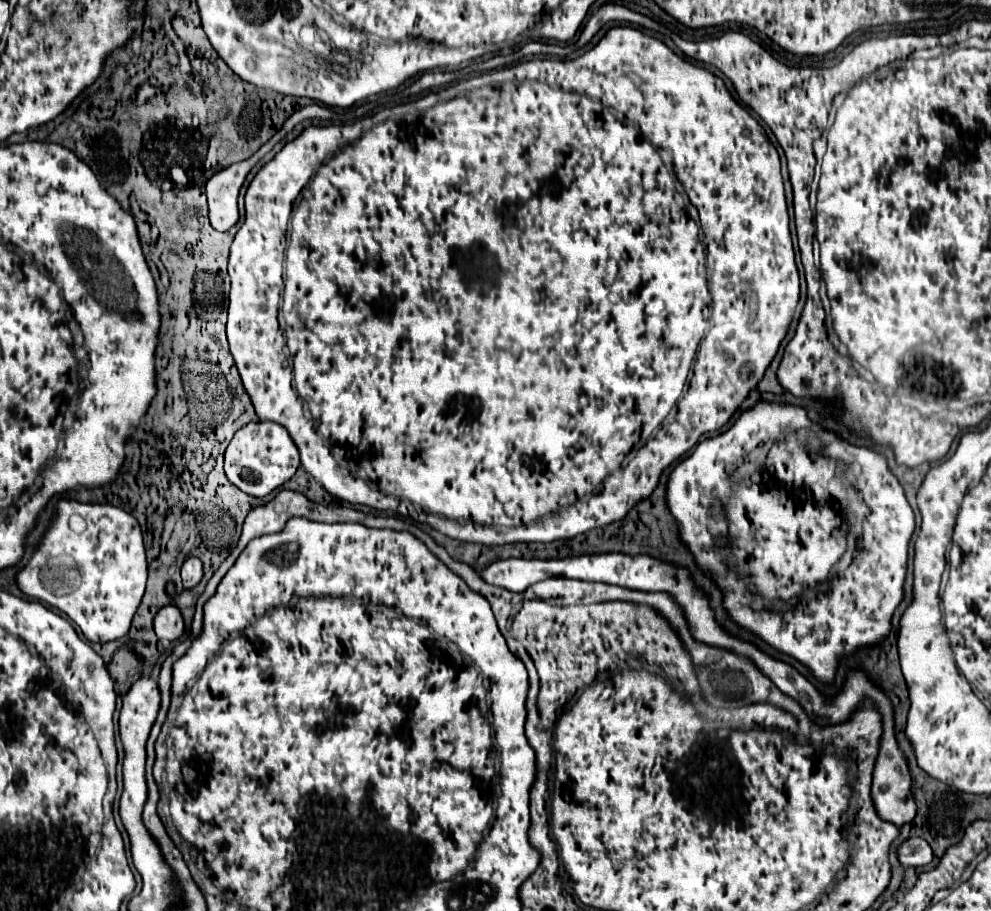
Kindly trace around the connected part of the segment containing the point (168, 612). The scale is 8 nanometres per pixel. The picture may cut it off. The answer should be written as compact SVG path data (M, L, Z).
M168 604L164 606L156 618L154 618L154 630L156 630L156 636L160 640L178 640L182 634L184 634L184 618L182 618L182 612L178 606L174 604Z

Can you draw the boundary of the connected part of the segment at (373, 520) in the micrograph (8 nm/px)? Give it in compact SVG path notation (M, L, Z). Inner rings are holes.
M280 490L270 502L266 502L266 504L262 504L262 506L256 506L254 510L248 512L246 522L244 522L244 526L242 526L242 536L240 536L240 540L238 540L238 546L236 546L234 552L226 558L226 570L232 568L236 556L244 550L244 546L246 546L250 540L254 540L254 538L258 538L258 536L264 536L264 534L280 532L280 530L286 526L286 522L288 522L290 518L296 518L296 516L308 518L308 520L316 520L316 522L360 522L360 524L372 526L372 528L384 528L384 526L386 526L384 518L382 518L382 524L380 524L380 518L374 516L374 514L364 514L364 512L358 512L358 510L352 510L352 508L340 508L340 506L338 506L338 508L328 508L328 506L310 502L310 500L308 500L304 494L300 494L300 492Z

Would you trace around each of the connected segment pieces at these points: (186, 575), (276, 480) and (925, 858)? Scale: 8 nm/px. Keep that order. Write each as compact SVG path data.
M188 558L182 566L184 588L194 588L202 580L202 562L198 558Z
M274 422L246 424L234 434L226 448L226 476L234 486L250 496L268 496L272 490L288 482L296 474L298 466L300 458L294 440L290 438L288 430L284 430L284 426Z
M922 838L906 840L898 850L898 858L902 866L926 866L932 862L932 856L934 856L932 848Z

